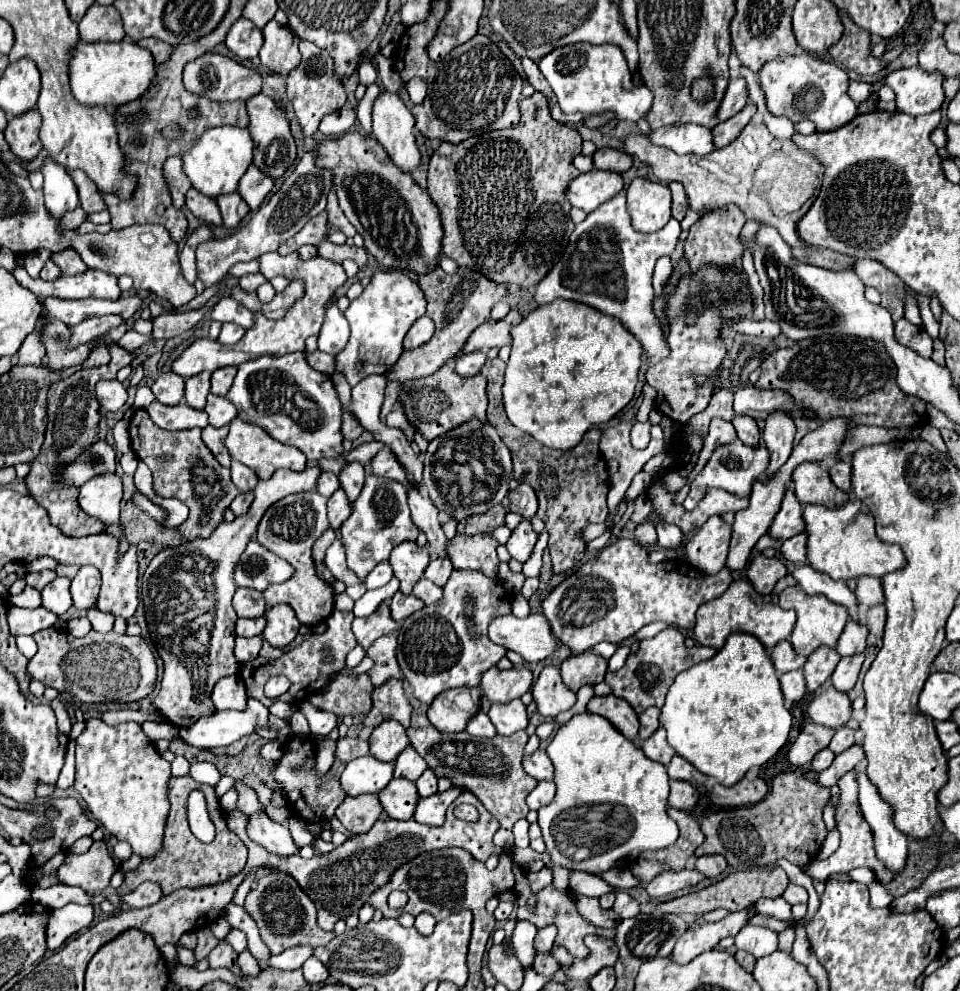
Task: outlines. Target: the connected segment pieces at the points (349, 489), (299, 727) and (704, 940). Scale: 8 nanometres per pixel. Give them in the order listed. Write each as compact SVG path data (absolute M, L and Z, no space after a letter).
M346 463L338 473L338 481L348 499L356 499L364 485L364 467L360 463Z
M296 711L290 719L290 727L296 735L302 735L302 737L308 737L310 735L310 729L308 729L308 721L304 719L304 713L302 711Z
M746 907L742 911L734 911L728 913L722 921L716 923L694 923L692 927L688 927L688 931L676 941L676 947L672 951L672 959L676 963L688 963L694 957L698 957L704 951L710 951L718 945L720 939L736 935L744 925L750 923L750 919L756 915L756 907Z

